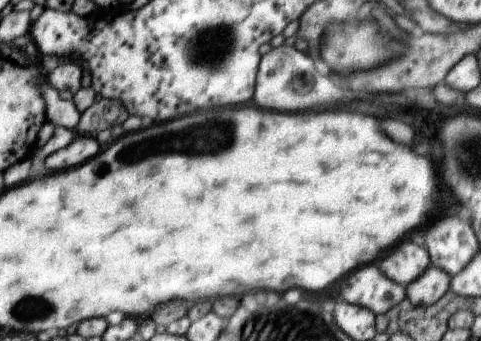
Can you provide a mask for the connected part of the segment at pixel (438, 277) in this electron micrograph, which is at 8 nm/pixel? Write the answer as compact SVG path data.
M434 264L414 282L405 286L406 298L415 306L431 306L445 294L449 287L449 275Z

